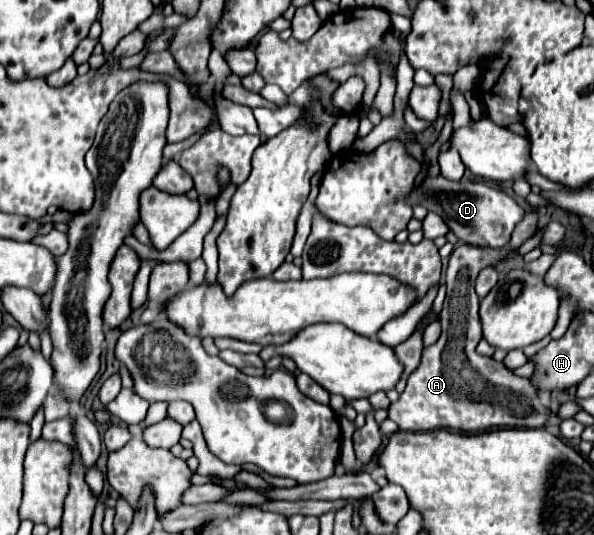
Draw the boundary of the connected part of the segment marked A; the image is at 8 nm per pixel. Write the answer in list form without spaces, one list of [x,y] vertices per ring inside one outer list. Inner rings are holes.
[[[526,214],[526,218],[518,224],[518,230],[514,230],[514,238],[510,240],[510,246],[506,246],[506,250],[482,250],[480,246],[466,246],[466,244],[454,248],[446,270],[448,292],[446,292],[444,308],[440,312],[442,334],[436,344],[422,350],[422,362],[410,374],[406,390],[402,392],[398,402],[394,402],[388,408],[388,418],[394,420],[400,430],[428,432],[438,428],[450,428],[464,434],[478,434],[478,432],[486,432],[488,428],[542,428],[548,422],[548,418],[552,416],[552,410],[550,406],[542,404],[542,392],[534,386],[530,378],[516,376],[514,370],[510,370],[504,362],[496,362],[494,358],[482,356],[476,352],[476,346],[482,338],[482,322],[478,314],[480,300],[478,300],[478,294],[474,292],[474,280],[482,268],[502,260],[508,250],[522,246],[534,232],[536,232],[536,216]]]

